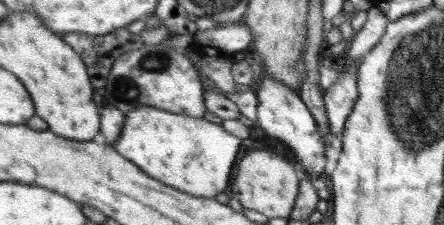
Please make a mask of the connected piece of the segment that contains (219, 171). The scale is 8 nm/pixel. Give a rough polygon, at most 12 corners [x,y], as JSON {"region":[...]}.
{"region":[[135,107],[114,148],[163,184],[215,199],[241,138]]}

